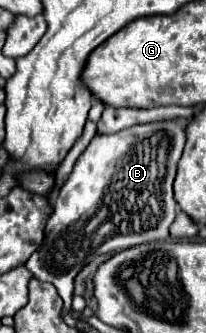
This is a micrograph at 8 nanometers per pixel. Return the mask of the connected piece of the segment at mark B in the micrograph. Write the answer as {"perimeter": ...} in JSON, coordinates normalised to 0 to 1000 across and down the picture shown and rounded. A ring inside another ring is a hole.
{"perimeter":[[[869,354],[811,366],[675,372],[558,402],[461,402],[432,438],[374,474],[325,547],[257,595],[257,643],[218,673],[209,733],[160,757],[160,769],[121,793],[160,823],[160,835],[238,847],[277,865],[325,925],[345,925],[354,835],[413,793],[432,793],[490,763],[607,751],[694,727],[820,715],[820,679],[859,649],[859,607],[840,595],[840,541],[859,486],[898,438],[898,378],[908,366]]]}

